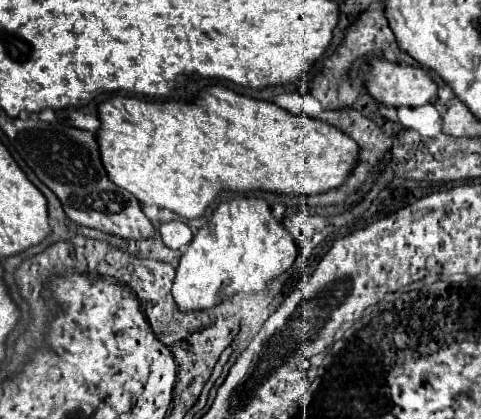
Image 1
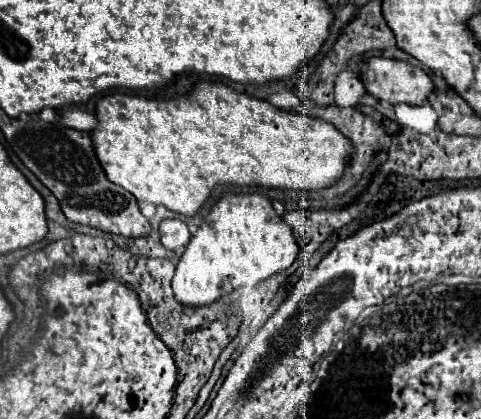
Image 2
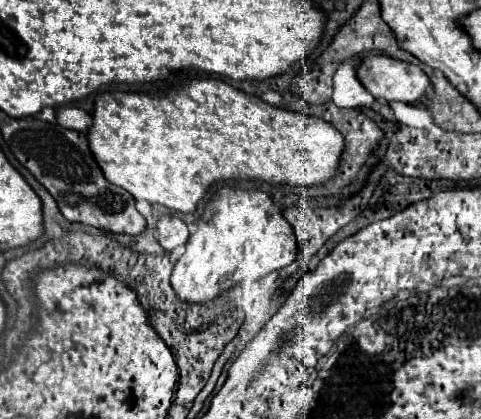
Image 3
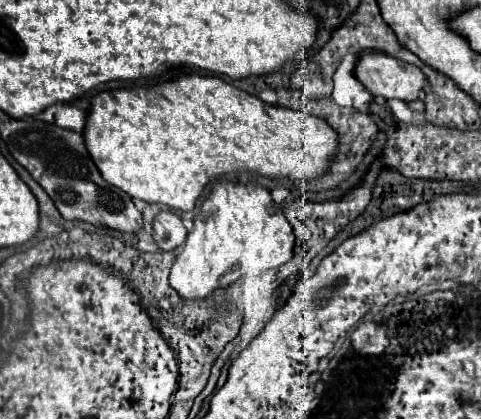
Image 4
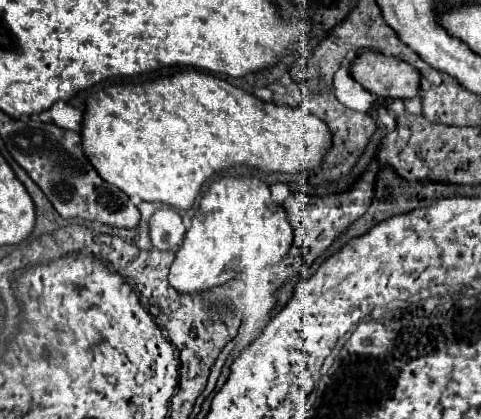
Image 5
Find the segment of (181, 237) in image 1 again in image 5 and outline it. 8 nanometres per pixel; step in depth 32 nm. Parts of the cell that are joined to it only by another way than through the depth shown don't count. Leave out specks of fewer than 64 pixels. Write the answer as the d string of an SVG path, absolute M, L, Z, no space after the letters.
M160 208L150 220L150 238L154 248L172 250L184 240L184 224L178 212L172 208Z

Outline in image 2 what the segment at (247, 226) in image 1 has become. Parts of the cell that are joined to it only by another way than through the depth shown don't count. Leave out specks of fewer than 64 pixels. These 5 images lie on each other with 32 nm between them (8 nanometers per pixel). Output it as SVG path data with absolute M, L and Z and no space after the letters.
M226 194L220 202L214 204L206 222L198 228L198 232L188 242L184 254L180 256L176 264L176 274L172 278L174 298L182 306L210 306L212 302L238 288L258 286L266 278L286 270L296 260L296 256L298 246L292 236L292 230L280 216L276 216L270 200L264 194Z

